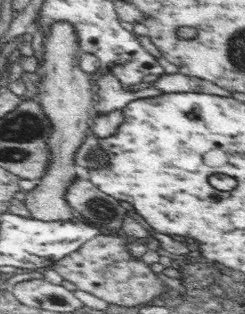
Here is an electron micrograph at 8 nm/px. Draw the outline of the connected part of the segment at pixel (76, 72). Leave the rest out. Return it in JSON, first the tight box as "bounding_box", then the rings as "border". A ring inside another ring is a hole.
{"bounding_box":[24,21,95,221],"border":[[[56,21],[45,34],[43,57],[44,75],[38,86],[38,102],[51,123],[47,139],[50,150],[49,164],[35,187],[25,192],[24,204],[30,218],[40,221],[70,221],[73,219],[72,206],[66,201],[66,191],[76,179],[74,155],[91,132],[90,122],[95,103],[92,100],[92,85],[88,73],[78,66],[82,55],[74,26],[67,21]]]}

